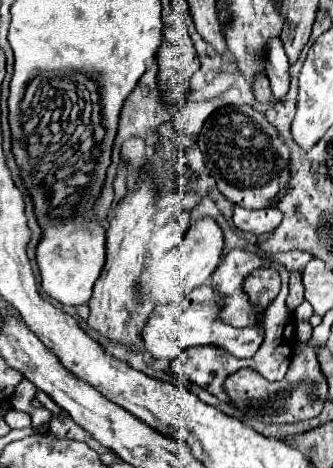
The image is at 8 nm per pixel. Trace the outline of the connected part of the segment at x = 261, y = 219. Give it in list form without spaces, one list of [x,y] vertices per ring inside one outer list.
[[[236,205],[232,219],[234,219],[234,225],[244,233],[266,235],[266,233],[272,233],[280,225],[282,211],[278,211],[276,207],[266,207],[260,211],[246,211]]]

